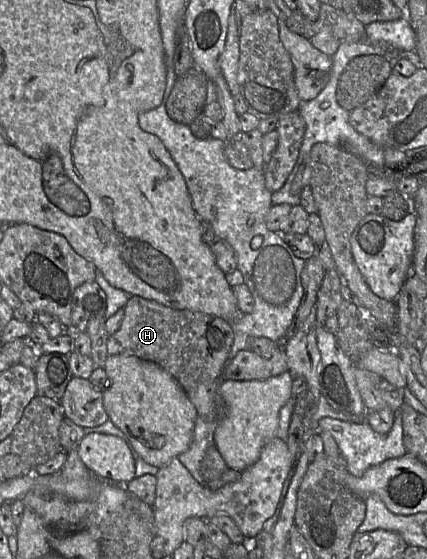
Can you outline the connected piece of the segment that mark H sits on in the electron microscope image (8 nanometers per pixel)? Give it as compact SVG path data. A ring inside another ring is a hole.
M130 296L123 310L124 316L119 329L108 337L108 355L137 356L158 364L179 382L198 416L213 418L212 421L215 421L217 379L234 342L232 322L202 312L172 309L140 296Z

